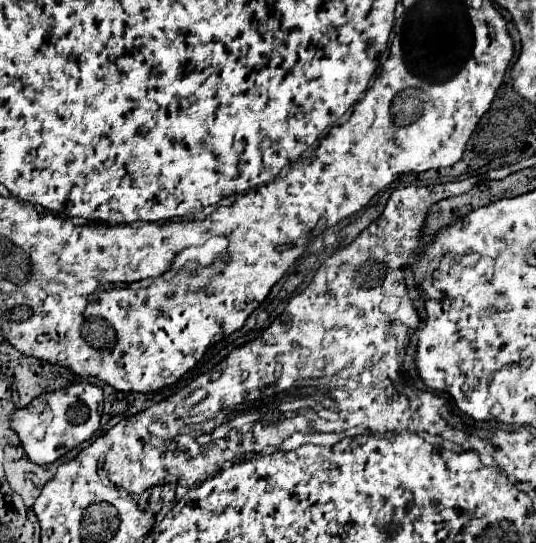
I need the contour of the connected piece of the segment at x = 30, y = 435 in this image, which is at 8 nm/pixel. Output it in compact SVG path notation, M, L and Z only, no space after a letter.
M73 383L65 389L47 391L35 397L27 407L9 415L9 427L17 433L27 457L37 465L57 461L61 455L87 441L99 427L103 411L103 391L91 383Z

